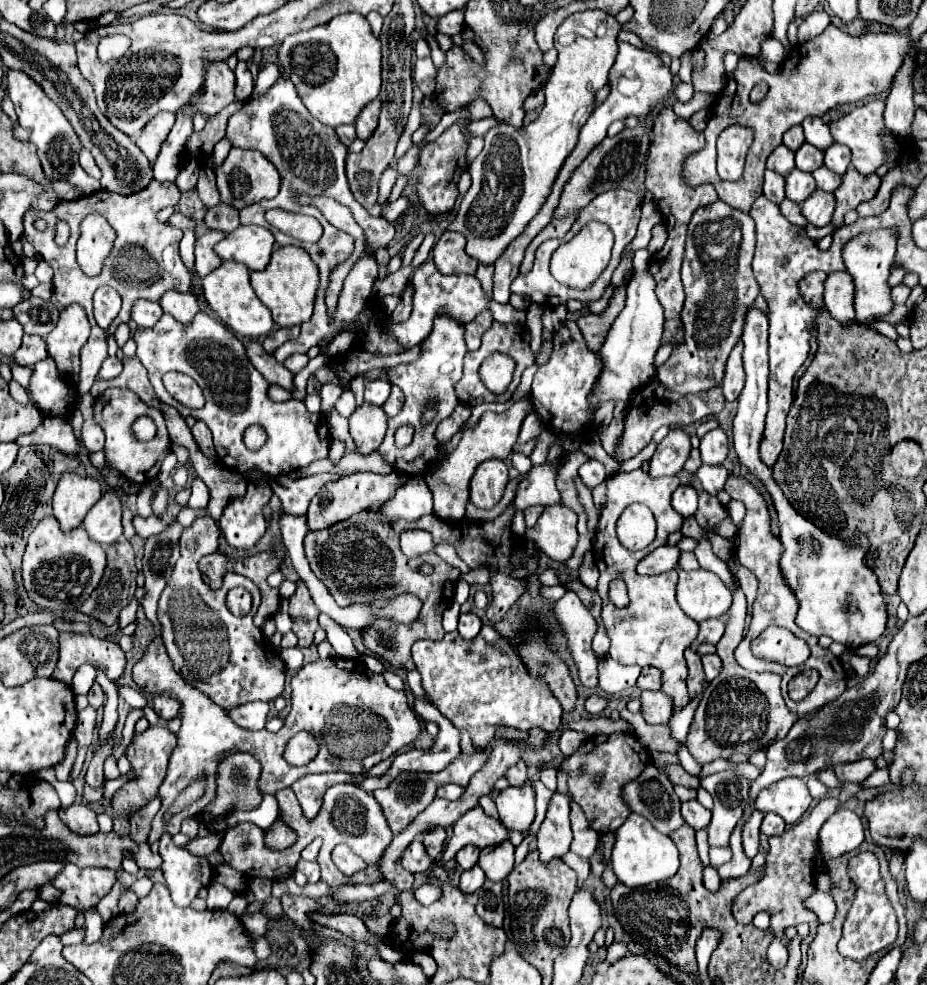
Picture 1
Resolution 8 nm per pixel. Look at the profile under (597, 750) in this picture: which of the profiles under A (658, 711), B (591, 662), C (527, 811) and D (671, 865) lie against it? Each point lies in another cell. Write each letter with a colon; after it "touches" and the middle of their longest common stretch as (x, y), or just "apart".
A: apart
B: apart
C: apart
D: touches (622, 822)

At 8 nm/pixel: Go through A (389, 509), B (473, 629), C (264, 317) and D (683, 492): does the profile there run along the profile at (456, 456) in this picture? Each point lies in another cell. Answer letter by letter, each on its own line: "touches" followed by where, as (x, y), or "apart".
A: touches (431, 493)
B: apart
C: apart
D: apart

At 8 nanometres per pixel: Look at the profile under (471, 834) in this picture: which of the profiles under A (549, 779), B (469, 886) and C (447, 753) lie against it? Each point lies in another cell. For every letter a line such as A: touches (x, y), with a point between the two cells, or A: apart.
A: apart
B: apart
C: apart

